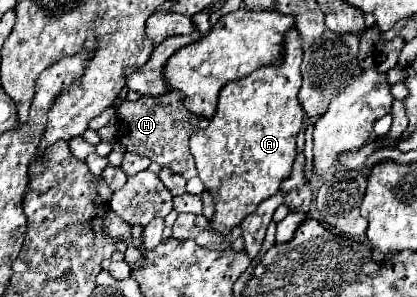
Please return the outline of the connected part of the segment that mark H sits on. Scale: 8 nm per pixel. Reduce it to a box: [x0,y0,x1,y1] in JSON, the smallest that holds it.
[115,90,199,178]

